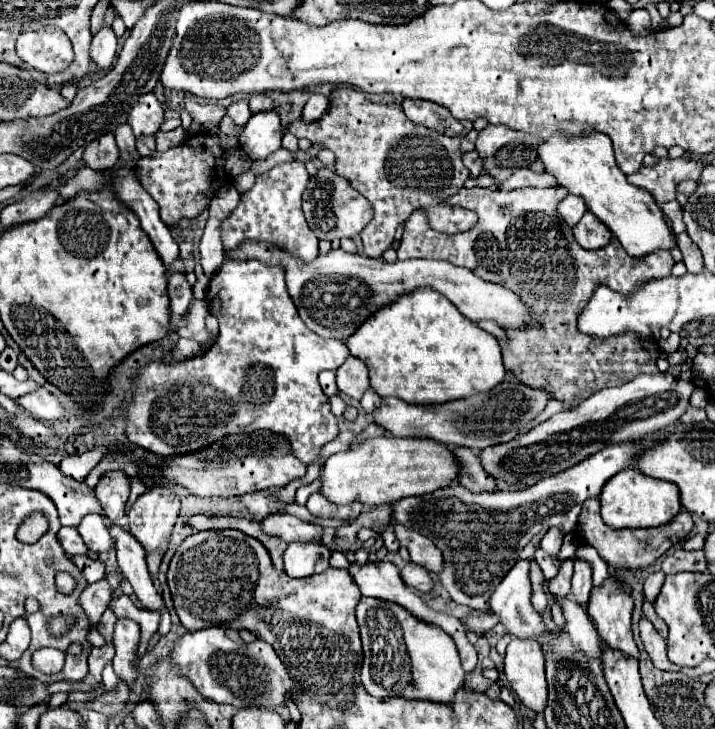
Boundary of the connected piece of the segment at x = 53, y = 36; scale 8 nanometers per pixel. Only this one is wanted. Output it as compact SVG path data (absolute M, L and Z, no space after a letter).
M56 26L24 32L16 48L18 56L40 72L62 72L74 60L68 36Z

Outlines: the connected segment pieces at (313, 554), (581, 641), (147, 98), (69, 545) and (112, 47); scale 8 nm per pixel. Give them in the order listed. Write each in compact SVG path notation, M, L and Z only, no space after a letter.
M290 544L284 552L286 574L292 578L308 578L312 574L324 572L330 564L330 550L320 544Z
M558 598L556 600L566 616L564 630L570 634L570 640L590 658L600 658L600 636L588 618L586 610L572 598Z
M154 92L140 96L138 104L132 108L128 116L128 124L132 126L134 136L156 134L162 122L164 122L164 110L160 106L160 100L154 96Z
M62 526L60 532L58 532L58 540L62 544L62 548L66 550L68 556L74 556L74 554L86 554L88 548L84 544L84 540L80 538L78 530L76 528L70 528L70 526Z
M104 26L94 38L92 38L92 44L90 44L90 58L92 62L108 72L112 68L112 62L114 62L114 56L116 56L116 36L112 32L112 28Z

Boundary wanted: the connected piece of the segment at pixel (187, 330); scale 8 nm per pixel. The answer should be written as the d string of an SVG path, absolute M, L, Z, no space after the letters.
M194 302L190 306L190 310L188 310L188 326L178 328L176 324L172 324L172 330L182 338L196 338L200 344L208 344L208 346L212 346L216 342L216 338L218 338L218 336L210 336L210 332L206 330L202 302Z

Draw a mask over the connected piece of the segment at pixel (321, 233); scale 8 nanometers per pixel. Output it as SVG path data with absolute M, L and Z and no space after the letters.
M320 168L314 178L310 178L308 188L302 196L302 210L310 230L316 238L324 240L340 240L340 238L354 238L362 232L362 228L372 220L372 206L368 200L356 192L348 180L338 176L332 168Z

